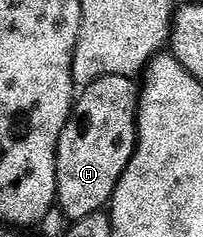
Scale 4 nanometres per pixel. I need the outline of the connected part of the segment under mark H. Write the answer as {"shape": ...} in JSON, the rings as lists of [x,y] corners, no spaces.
{"shape":[[[98,75],[76,97],[73,113],[57,145],[57,206],[68,221],[100,213],[111,201],[137,146],[138,83],[131,78]]]}

